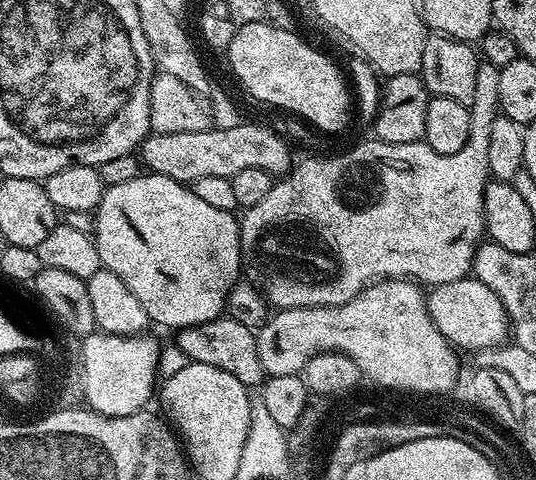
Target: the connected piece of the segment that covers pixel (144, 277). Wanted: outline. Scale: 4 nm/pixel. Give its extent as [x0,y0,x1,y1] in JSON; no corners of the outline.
[94,172,244,328]

